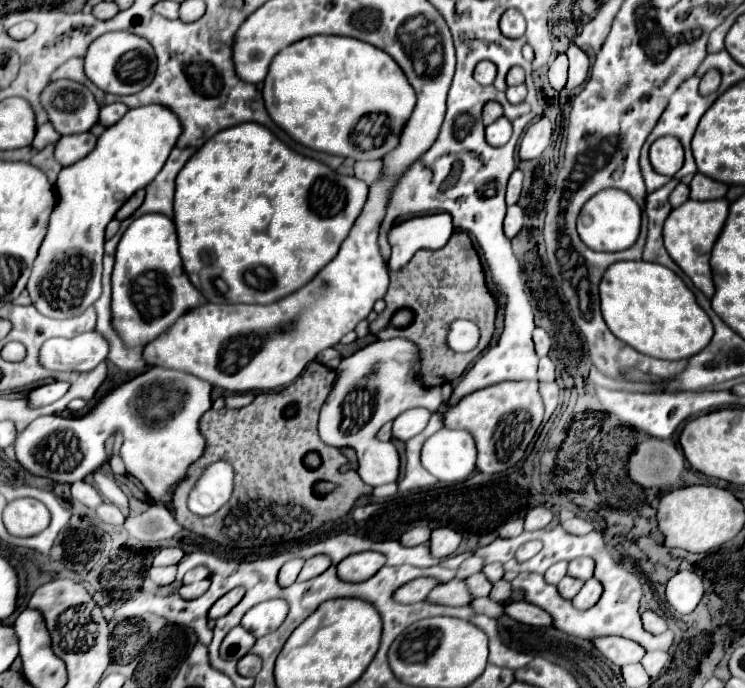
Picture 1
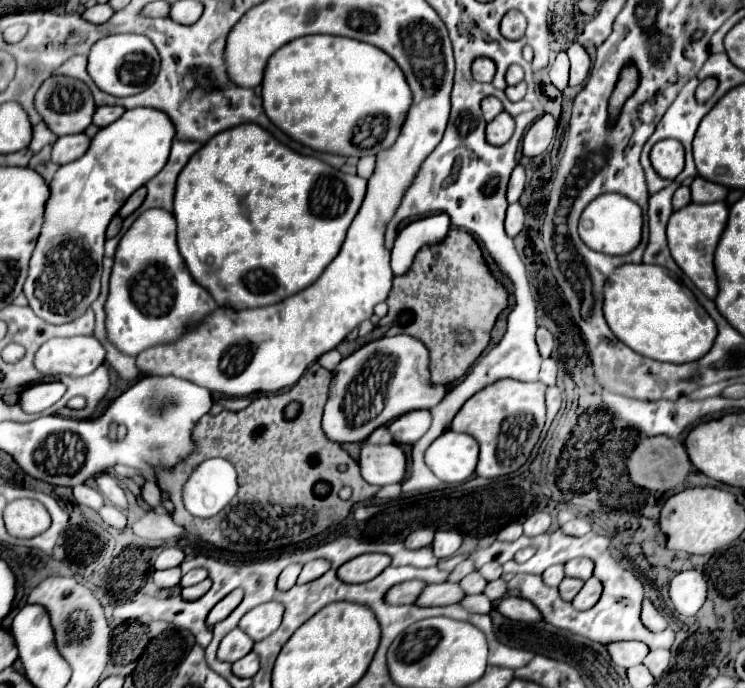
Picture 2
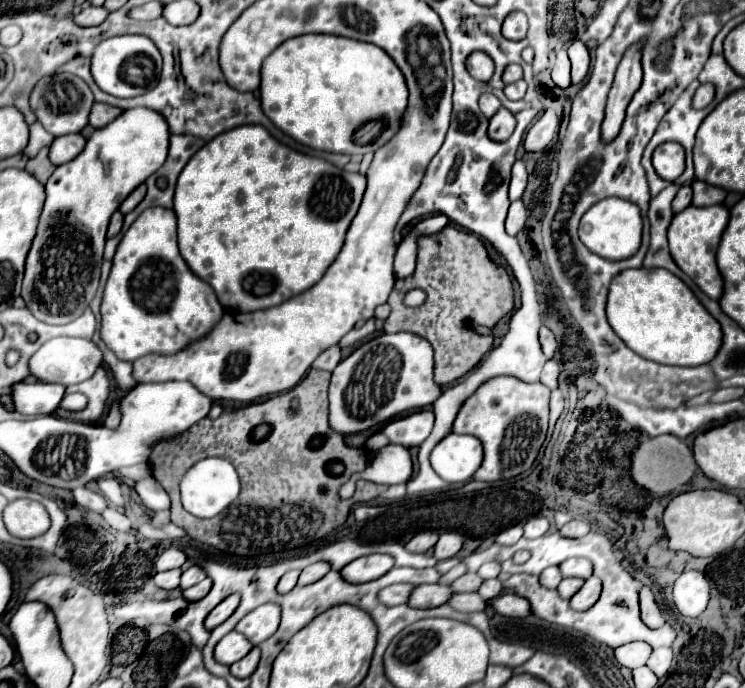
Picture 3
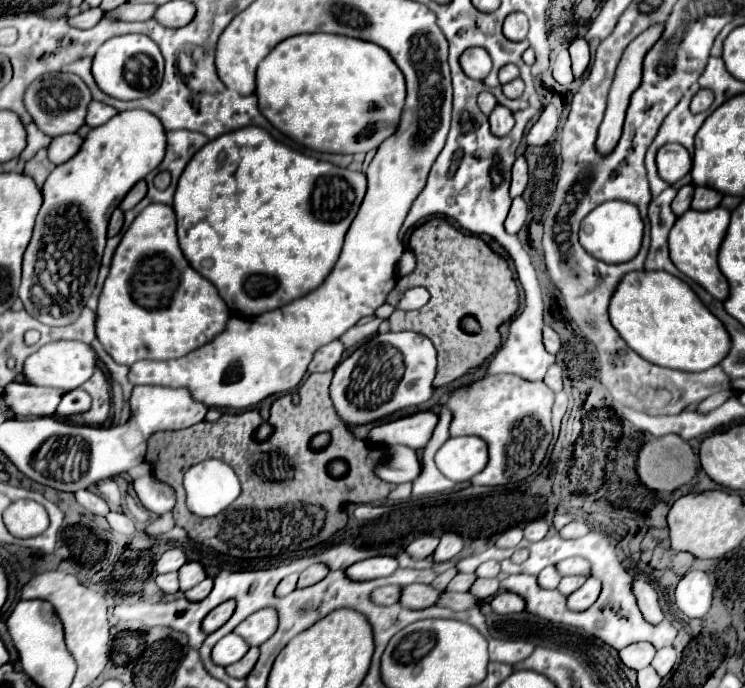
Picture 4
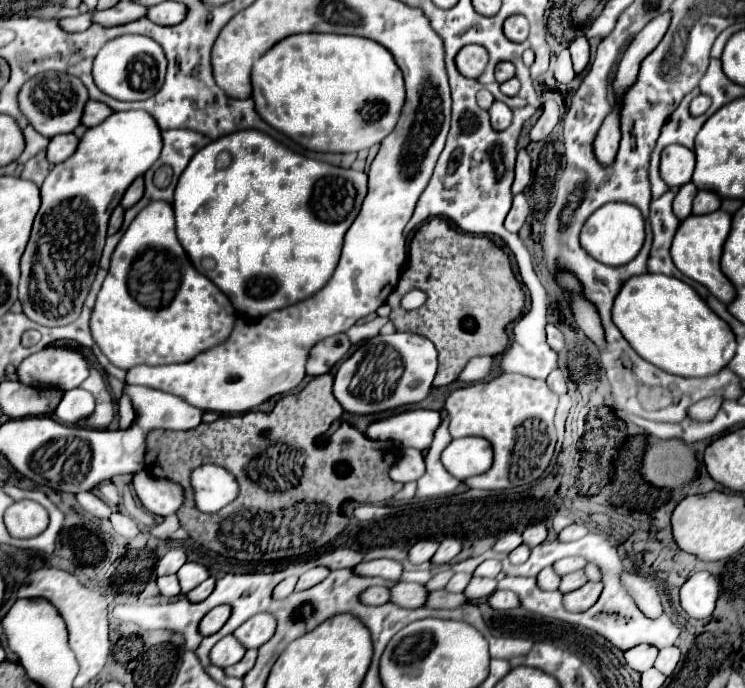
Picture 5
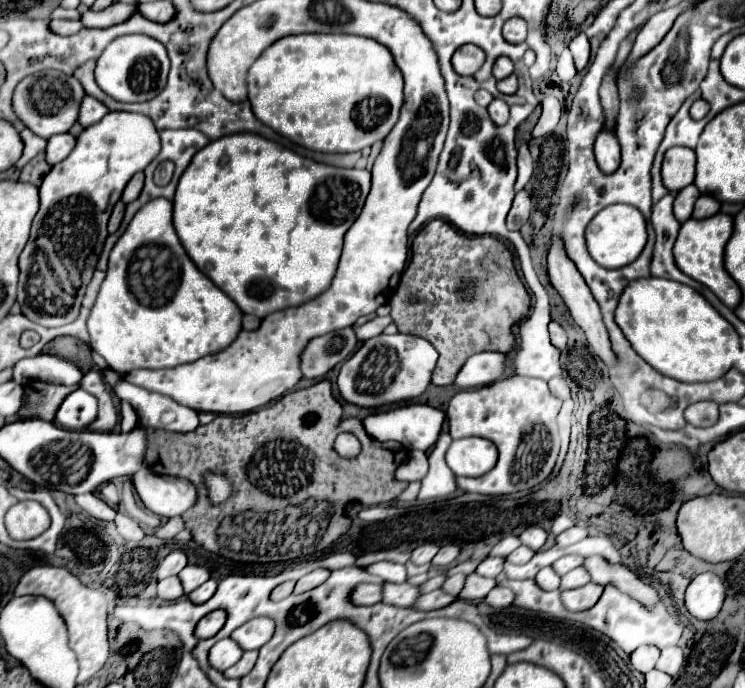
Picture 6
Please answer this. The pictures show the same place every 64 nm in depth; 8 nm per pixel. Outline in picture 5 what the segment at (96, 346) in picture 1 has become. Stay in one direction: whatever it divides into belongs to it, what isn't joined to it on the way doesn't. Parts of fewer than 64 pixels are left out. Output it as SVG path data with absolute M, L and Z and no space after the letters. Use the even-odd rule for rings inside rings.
M44 348L16 368L22 384L60 384L54 388L72 390L88 378L88 362L78 350L70 348Z

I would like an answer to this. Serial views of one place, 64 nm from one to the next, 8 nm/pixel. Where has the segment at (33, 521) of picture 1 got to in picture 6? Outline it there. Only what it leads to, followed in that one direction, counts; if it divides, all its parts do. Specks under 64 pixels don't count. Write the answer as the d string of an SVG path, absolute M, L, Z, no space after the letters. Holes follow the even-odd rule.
M18 502L6 514L6 528L14 540L30 540L48 530L48 510L38 502Z

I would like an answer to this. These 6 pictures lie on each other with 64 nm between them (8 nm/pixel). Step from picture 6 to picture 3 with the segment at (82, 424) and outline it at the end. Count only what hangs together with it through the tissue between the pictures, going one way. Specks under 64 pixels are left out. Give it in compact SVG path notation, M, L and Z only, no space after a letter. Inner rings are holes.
M66 394L60 408L62 410L70 410L70 412L78 412L78 410L84 410L88 404L88 398L84 394Z

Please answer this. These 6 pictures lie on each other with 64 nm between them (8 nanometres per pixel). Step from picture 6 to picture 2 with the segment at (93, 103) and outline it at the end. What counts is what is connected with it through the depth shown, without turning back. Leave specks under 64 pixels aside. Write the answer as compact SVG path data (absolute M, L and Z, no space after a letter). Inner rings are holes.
M98 106L96 112L94 112L92 122L94 122L98 128L104 128L104 126L112 124L114 120L118 120L122 114L124 114L124 108L122 108L122 106Z

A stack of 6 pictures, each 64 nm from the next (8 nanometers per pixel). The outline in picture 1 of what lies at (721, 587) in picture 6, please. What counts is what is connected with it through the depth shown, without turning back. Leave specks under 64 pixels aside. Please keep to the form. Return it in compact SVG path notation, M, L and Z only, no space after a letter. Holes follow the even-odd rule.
M694 570L678 572L668 580L666 598L678 614L692 614L704 596L702 578Z

